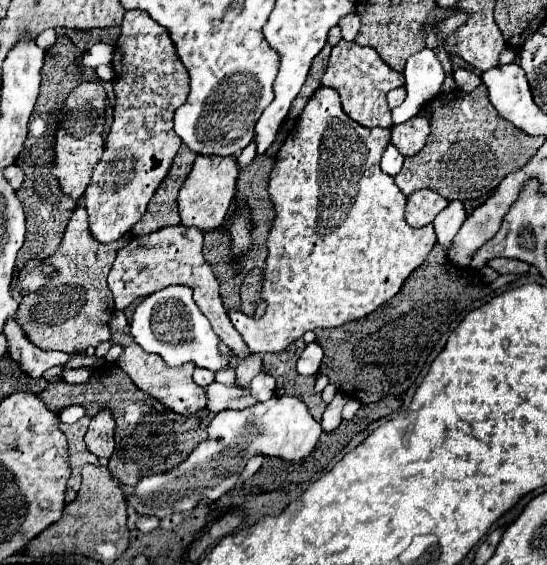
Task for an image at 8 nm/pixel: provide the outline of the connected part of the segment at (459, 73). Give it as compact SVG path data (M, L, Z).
M457 69L457 71L453 71L453 79L455 79L457 87L459 87L459 89L463 89L463 91L469 91L469 89L473 89L473 87L481 85L479 75L475 75L473 71L463 71L463 69Z

